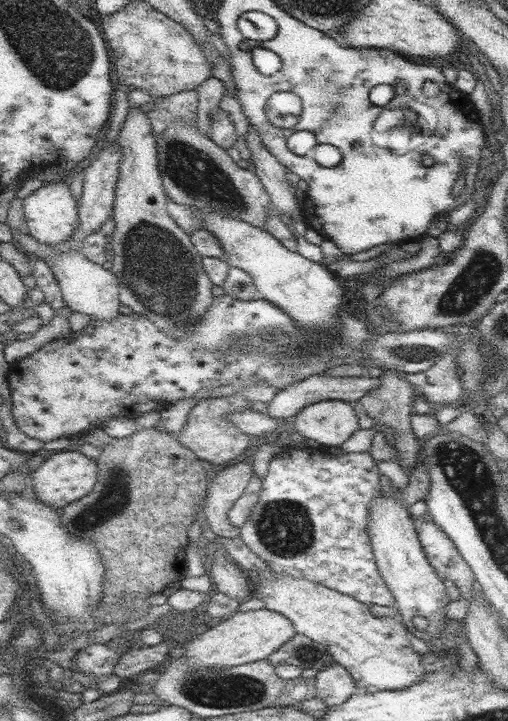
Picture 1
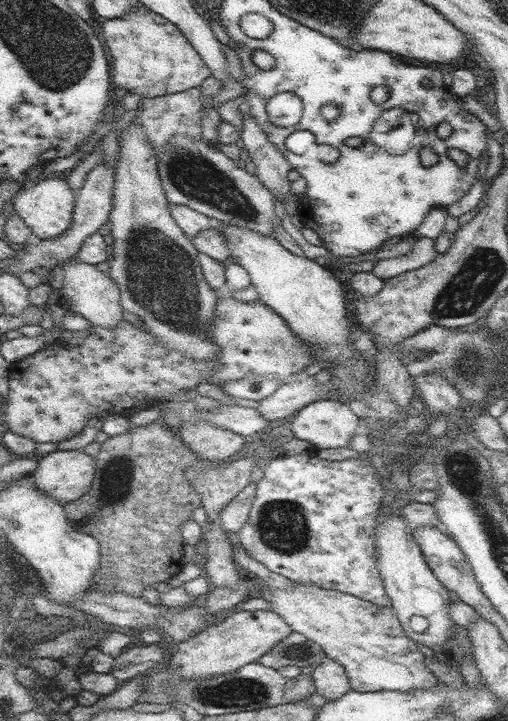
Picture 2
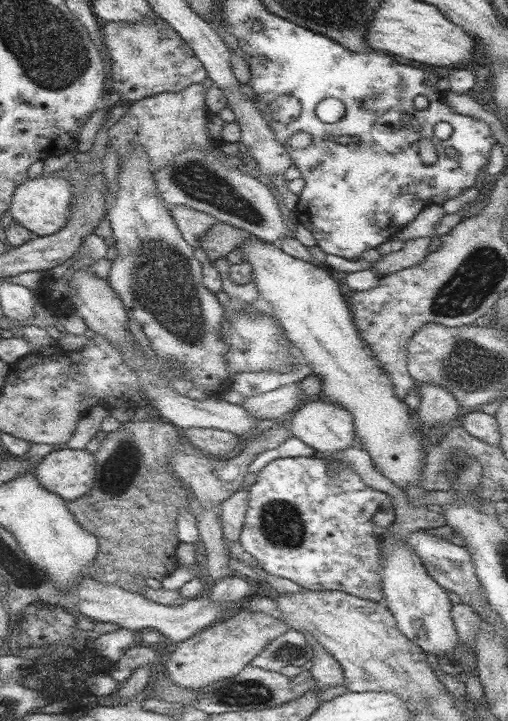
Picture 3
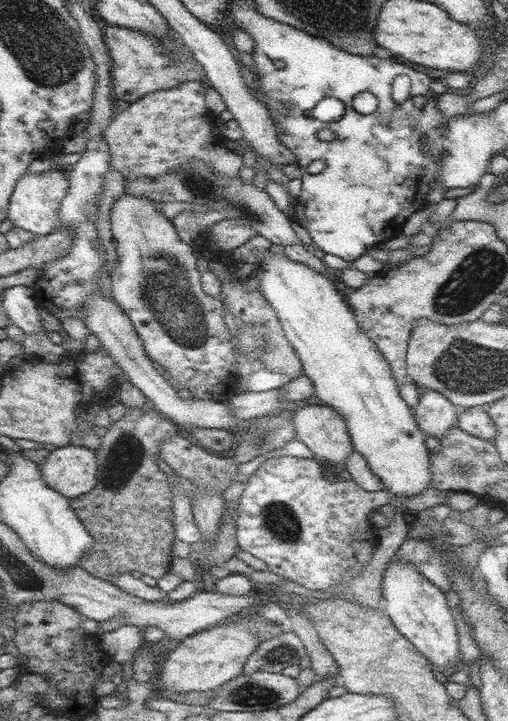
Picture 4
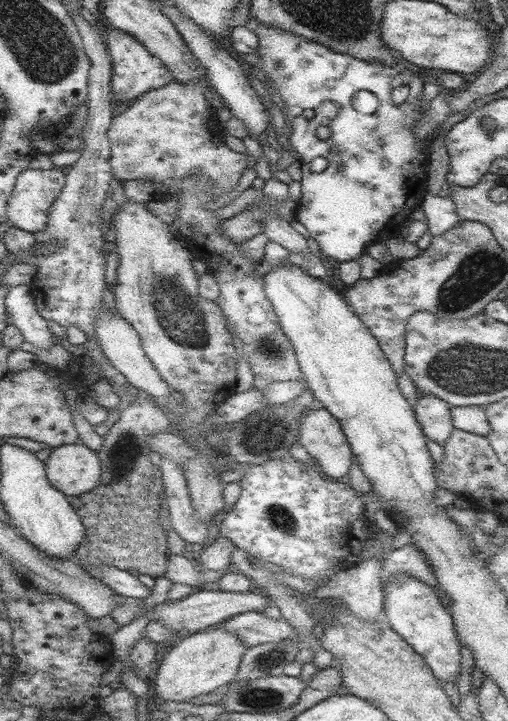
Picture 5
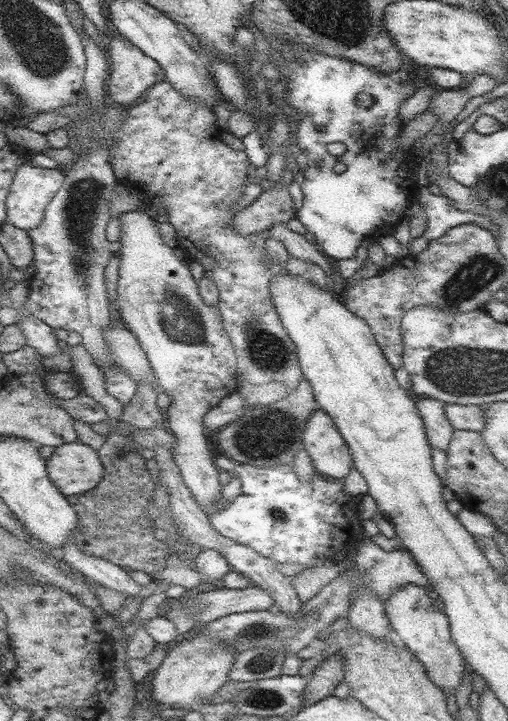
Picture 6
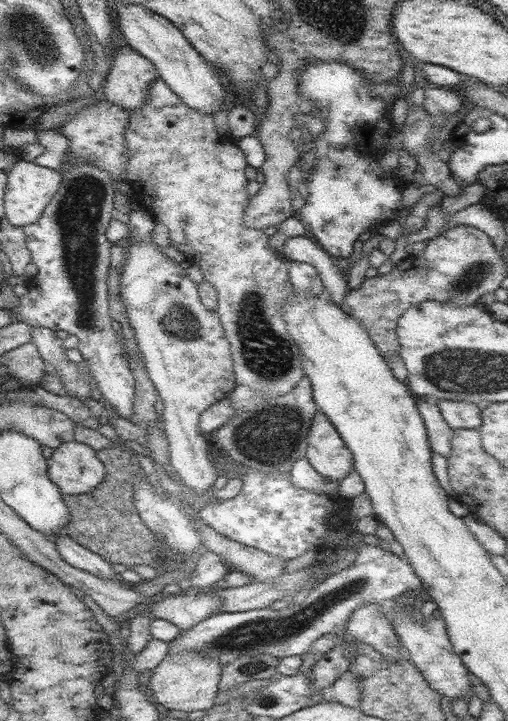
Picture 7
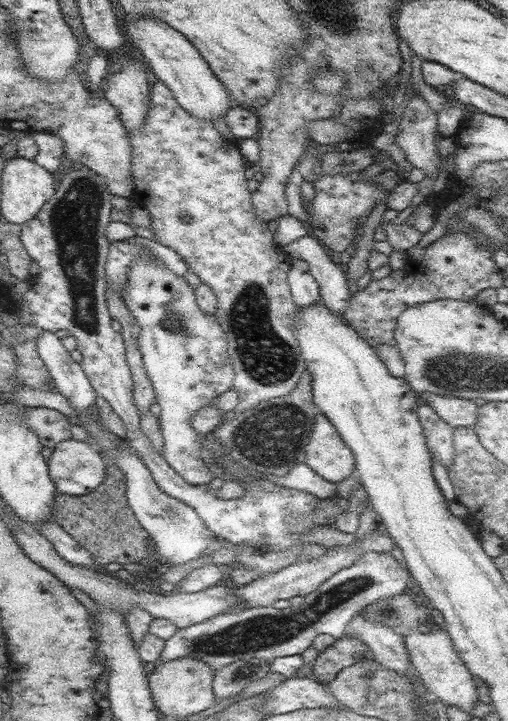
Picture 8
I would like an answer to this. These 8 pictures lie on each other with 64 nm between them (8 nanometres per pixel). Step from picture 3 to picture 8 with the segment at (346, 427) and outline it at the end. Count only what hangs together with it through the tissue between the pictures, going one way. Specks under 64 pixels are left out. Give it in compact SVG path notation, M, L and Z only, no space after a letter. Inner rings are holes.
M322 412L316 416L305 456L305 464L332 483L338 484L357 473L352 450Z

